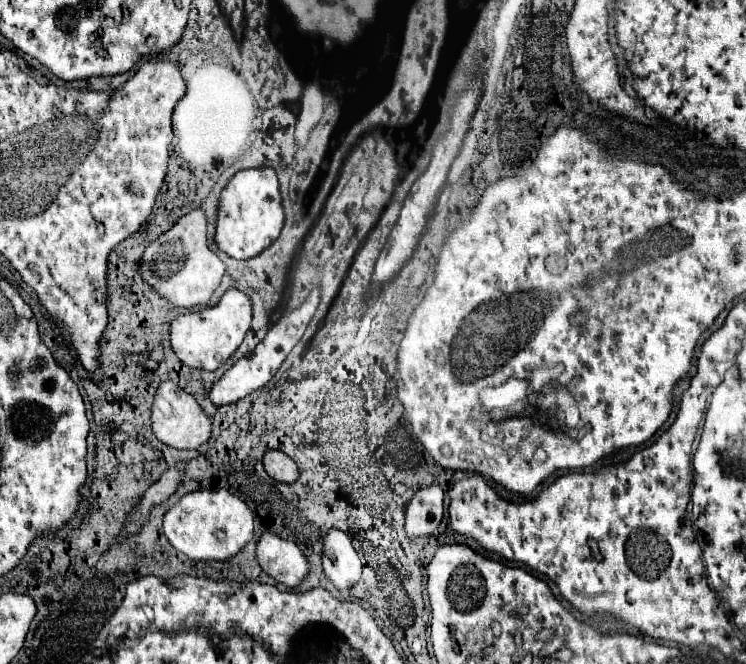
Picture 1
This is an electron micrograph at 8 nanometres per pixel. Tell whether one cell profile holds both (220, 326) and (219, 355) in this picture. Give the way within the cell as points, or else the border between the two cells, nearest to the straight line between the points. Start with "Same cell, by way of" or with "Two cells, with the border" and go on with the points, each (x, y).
Same cell, by way of (220, 341)

